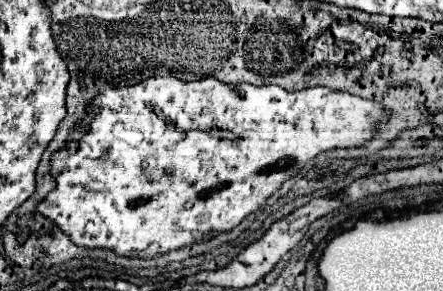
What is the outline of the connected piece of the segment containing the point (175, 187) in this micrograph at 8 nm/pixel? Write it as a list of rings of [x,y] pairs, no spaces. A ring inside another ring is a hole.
[[[173,76],[165,78],[149,78],[141,84],[135,86],[123,86],[115,90],[103,90],[95,100],[93,100],[97,114],[91,120],[87,132],[83,134],[79,148],[75,154],[71,154],[63,170],[55,170],[53,178],[57,182],[57,188],[49,192],[49,196],[37,206],[37,212],[51,218],[77,246],[87,246],[87,248],[109,248],[121,256],[141,256],[145,250],[151,246],[159,248],[159,254],[165,254],[173,248],[181,246],[191,246],[195,242],[209,240],[211,236],[235,228],[247,214],[255,212],[265,204],[265,200],[293,174],[297,174],[311,158],[317,154],[331,150],[331,148],[351,148],[351,146],[363,146],[365,140],[375,136],[377,124],[387,118],[385,110],[381,104],[353,96],[349,92],[333,92],[323,86],[315,88],[305,88],[299,92],[287,92],[281,86],[251,86],[251,84],[241,84],[231,86],[217,82],[215,78],[203,78],[199,82],[183,82]]]

